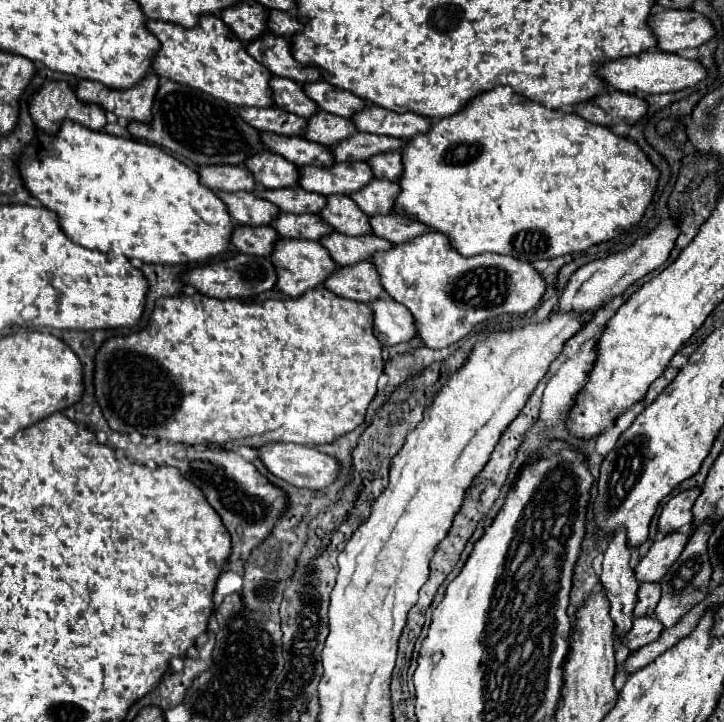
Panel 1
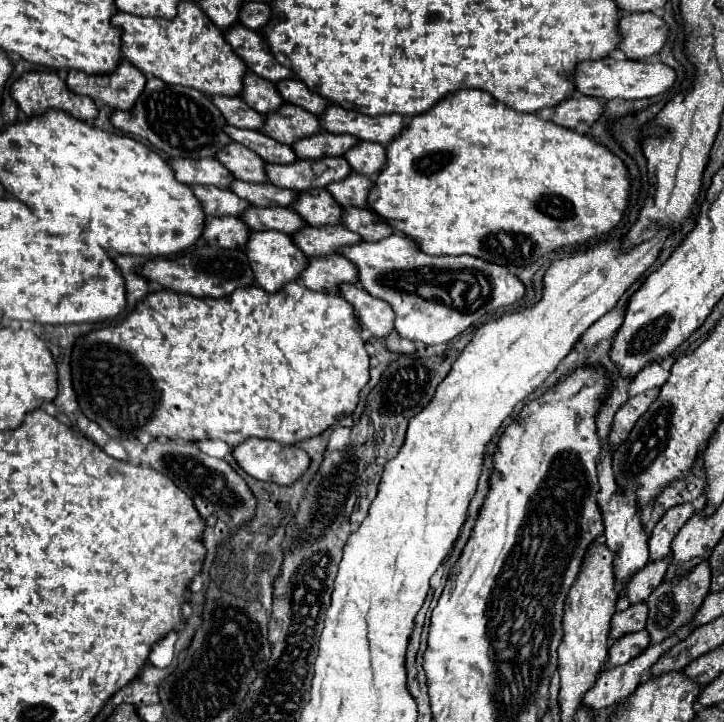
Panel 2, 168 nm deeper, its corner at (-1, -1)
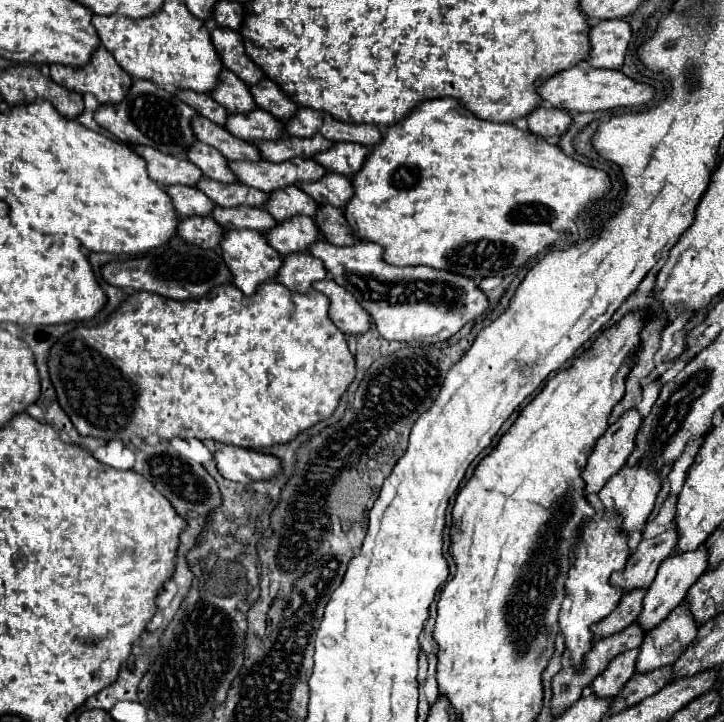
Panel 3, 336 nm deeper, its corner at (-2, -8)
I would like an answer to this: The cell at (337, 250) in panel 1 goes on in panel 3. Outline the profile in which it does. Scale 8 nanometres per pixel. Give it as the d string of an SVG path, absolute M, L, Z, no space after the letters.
M291 216L287 222L279 222L263 232L263 236L269 246L287 256L291 252L305 252L309 244L319 240L319 230L315 230L315 222L309 216Z

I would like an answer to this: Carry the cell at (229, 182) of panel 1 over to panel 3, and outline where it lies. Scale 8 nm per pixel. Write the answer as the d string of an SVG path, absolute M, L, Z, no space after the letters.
M127 144L127 146L147 162L149 178L161 186L171 186L171 184L195 186L197 180L201 180L203 176L197 170L197 166L191 166L191 162L185 162L185 158L163 154L151 146L139 146L139 144Z

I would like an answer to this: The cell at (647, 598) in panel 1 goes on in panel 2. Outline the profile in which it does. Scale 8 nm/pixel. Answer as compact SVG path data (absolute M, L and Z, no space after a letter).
M644 601L630 605L626 611L618 611L614 615L610 639L618 639L626 633L642 631L646 627L646 619L648 619L648 605Z

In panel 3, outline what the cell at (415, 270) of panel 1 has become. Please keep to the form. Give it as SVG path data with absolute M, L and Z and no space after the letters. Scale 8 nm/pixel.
M317 240L307 252L323 262L333 282L347 288L357 298L357 302L371 314L377 332L385 340L437 344L457 334L489 306L487 296L473 284L473 280L447 270L391 266L381 258L383 248L373 242L331 246L325 240Z

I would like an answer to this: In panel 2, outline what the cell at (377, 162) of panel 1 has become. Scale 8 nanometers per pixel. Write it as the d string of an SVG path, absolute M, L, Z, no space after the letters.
M360 141L358 147L352 147L346 155L350 159L350 167L354 167L356 173L374 177L386 167L386 147L372 141Z

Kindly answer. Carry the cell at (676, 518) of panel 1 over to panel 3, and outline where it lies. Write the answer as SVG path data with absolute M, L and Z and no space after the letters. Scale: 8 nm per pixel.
M675 528L665 530L663 534L655 536L653 540L641 540L637 550L629 556L625 568L621 572L611 574L609 582L623 592L631 588L649 588L659 564L675 552Z

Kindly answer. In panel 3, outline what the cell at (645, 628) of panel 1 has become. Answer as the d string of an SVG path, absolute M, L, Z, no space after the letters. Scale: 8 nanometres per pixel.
M627 650L613 658L603 674L599 674L593 680L593 694L597 698L611 698L621 692L621 688L627 684L627 680L635 674L635 660L637 660L637 650Z

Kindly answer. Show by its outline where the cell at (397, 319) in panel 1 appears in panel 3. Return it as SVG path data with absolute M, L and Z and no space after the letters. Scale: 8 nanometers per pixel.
M327 278L313 282L313 286L329 298L329 318L339 330L351 334L363 334L369 330L371 316L359 306L359 302L355 302L351 292L343 290L343 286Z

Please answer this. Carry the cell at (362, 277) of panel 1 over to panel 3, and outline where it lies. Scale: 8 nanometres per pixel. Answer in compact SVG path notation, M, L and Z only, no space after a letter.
M295 252L283 258L283 264L275 276L275 282L295 290L295 292L309 292L311 282L327 278L327 270L323 270L323 262L311 258L307 252Z

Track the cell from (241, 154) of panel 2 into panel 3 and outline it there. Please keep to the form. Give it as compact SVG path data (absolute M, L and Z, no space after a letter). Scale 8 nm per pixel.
M203 142L191 144L185 158L189 162L193 162L211 180L217 180L217 182L223 182L223 184L231 184L231 182L237 180L231 174L231 170L227 168L227 160L215 148L211 148L211 146L203 144Z

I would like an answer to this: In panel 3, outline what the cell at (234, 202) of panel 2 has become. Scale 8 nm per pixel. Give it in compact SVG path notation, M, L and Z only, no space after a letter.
M165 186L165 194L171 198L177 216L209 216L213 202L193 186Z

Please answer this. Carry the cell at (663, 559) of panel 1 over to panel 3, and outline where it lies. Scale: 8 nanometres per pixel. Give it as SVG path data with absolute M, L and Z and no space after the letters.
M631 590L631 594L623 594L619 600L619 606L607 618L603 618L601 622L597 622L591 628L593 636L597 640L607 638L607 636L617 634L623 628L631 626L635 622L635 618L639 616L639 610L643 604L643 594L645 594L645 590Z

